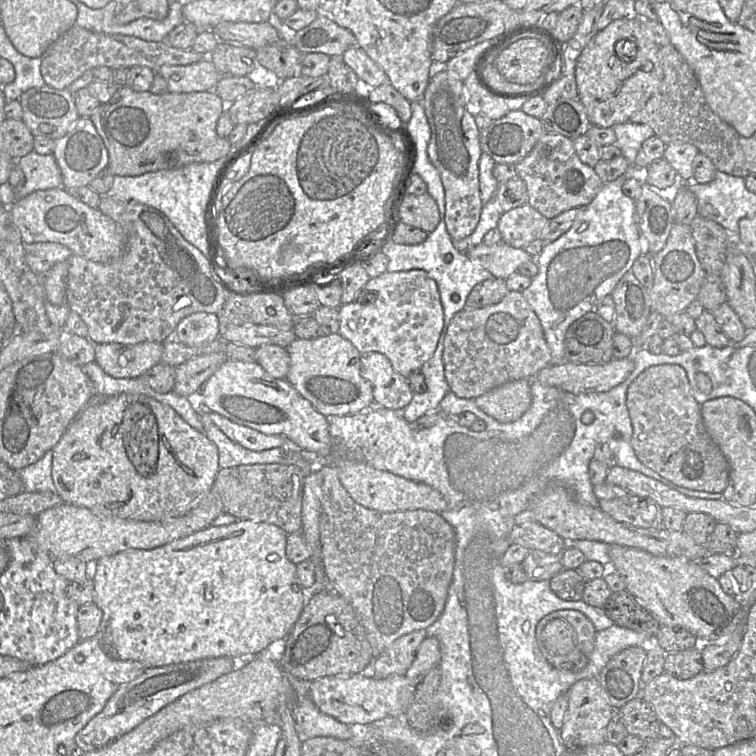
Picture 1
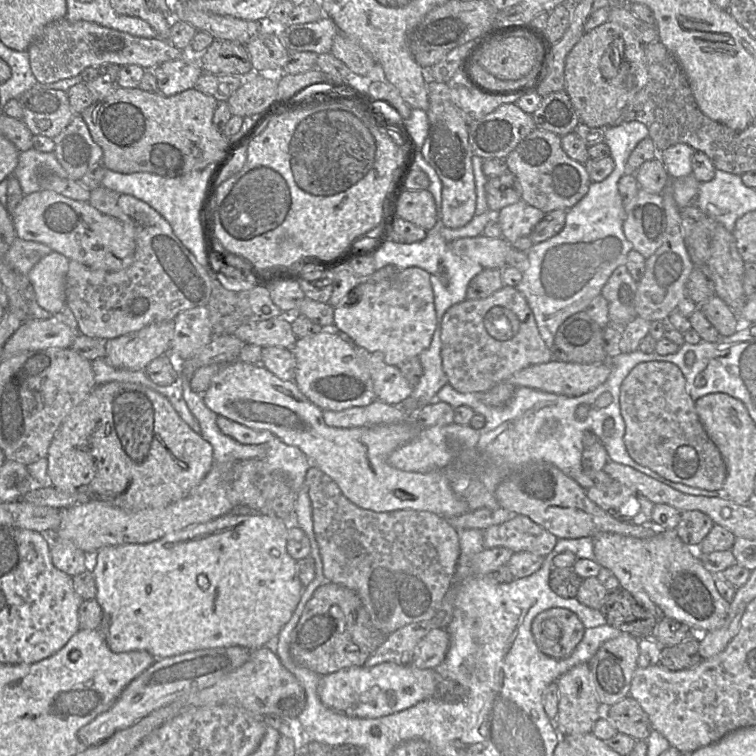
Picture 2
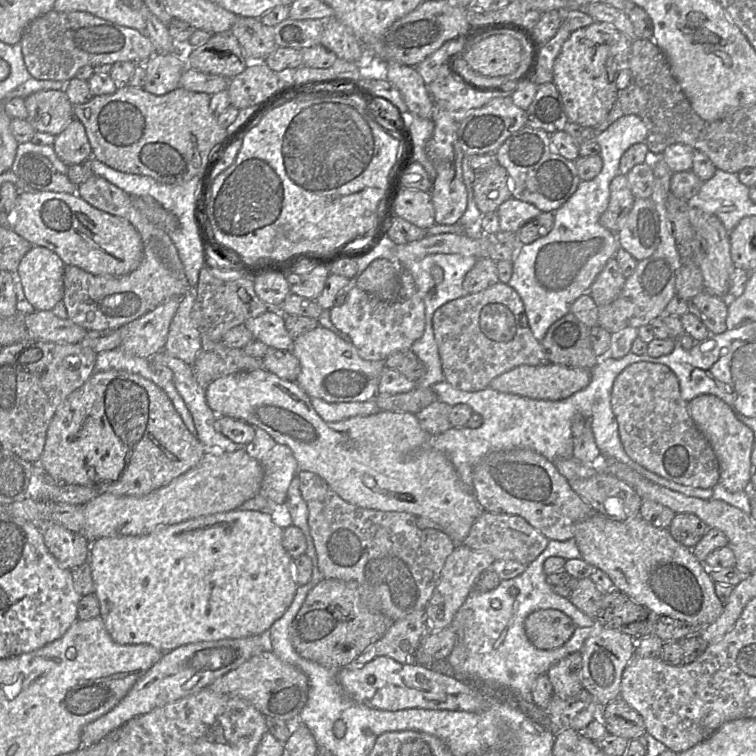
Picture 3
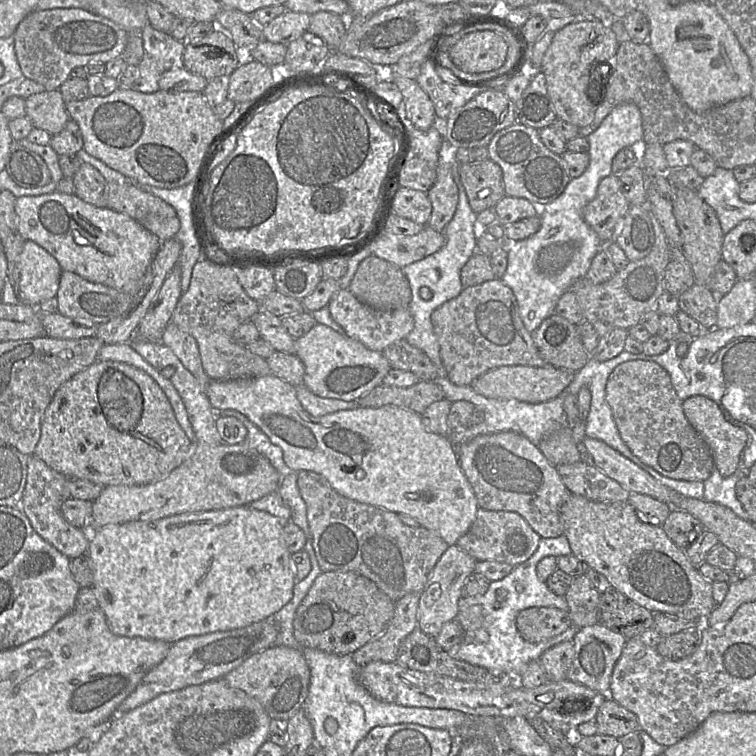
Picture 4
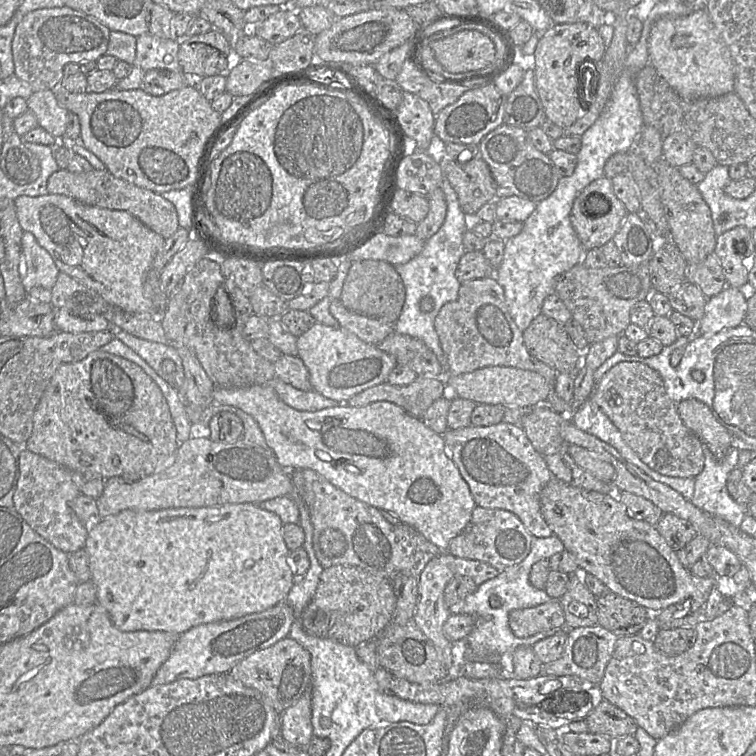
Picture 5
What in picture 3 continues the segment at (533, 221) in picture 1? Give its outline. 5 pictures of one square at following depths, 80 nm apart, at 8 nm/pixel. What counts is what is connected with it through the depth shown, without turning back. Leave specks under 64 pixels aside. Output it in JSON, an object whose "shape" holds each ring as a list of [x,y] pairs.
{"shape":[[[510,198],[496,210],[501,231],[516,233],[524,224],[538,217],[541,211],[534,205]]]}

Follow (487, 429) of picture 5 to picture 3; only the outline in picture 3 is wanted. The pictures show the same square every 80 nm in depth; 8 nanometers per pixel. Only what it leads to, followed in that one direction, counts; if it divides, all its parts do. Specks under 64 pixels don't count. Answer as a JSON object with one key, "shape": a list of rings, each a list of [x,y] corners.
{"shape":[[[528,448],[485,456],[473,470],[472,490],[484,511],[519,515],[549,540],[573,538],[575,526],[597,513],[571,488],[554,462]]]}

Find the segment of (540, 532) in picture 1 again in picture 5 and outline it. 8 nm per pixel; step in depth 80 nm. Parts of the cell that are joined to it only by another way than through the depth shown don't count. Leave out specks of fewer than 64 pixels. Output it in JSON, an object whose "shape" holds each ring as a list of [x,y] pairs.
{"shape":[[[476,505],[469,523],[451,540],[446,551],[455,557],[486,562],[502,572],[520,563],[529,554],[532,540],[533,535],[514,513]]]}

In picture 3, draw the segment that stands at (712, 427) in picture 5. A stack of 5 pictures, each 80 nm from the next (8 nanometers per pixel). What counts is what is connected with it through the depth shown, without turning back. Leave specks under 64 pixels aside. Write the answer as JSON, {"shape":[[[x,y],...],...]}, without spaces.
{"shape":[[[699,395],[688,402],[690,415],[698,429],[707,438],[719,462],[719,483],[729,492],[747,491],[750,488],[753,466],[751,453],[754,432],[743,423],[733,409],[715,395]]]}

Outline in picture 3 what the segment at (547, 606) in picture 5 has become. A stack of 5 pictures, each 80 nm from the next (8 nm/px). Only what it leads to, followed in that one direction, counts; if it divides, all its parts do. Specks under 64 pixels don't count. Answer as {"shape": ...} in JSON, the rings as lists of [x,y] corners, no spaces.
{"shape":[[[553,608],[535,610],[524,621],[527,638],[542,650],[552,650],[565,644],[576,627],[567,614]]]}

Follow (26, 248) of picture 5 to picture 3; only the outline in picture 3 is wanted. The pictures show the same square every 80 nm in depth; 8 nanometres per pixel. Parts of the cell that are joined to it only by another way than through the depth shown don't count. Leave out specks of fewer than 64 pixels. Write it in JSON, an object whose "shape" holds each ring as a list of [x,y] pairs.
{"shape":[[[33,245],[25,254],[17,268],[16,277],[20,281],[27,300],[35,310],[51,311],[64,297],[64,272],[66,265],[53,251]]]}

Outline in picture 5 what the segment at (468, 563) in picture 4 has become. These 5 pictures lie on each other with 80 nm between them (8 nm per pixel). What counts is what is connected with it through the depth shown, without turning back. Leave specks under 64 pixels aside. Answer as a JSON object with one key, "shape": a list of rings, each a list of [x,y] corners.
{"shape":[[[442,551],[439,555],[435,556],[426,564],[421,572],[418,582],[418,599],[413,620],[433,643],[441,663],[446,668],[451,668],[453,665],[452,642],[445,637],[443,626],[452,612],[445,603],[444,590],[456,574],[447,565],[447,553],[447,551]]]}

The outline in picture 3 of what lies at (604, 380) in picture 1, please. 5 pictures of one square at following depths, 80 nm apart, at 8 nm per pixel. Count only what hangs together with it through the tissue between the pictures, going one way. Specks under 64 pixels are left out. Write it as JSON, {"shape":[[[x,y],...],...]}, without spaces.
{"shape":[[[548,363],[543,366],[522,365],[494,378],[488,388],[537,400],[562,400],[586,388],[591,381],[591,369],[570,368]]]}

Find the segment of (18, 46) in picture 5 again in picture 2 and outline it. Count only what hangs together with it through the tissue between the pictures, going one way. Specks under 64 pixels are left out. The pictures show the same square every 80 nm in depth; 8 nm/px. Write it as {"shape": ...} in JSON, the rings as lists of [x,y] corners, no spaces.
{"shape":[[[61,19],[45,26],[28,50],[30,67],[39,83],[54,83],[72,78],[88,67],[102,64],[138,65],[145,70],[185,57],[185,53],[166,39],[132,36],[88,21]]]}

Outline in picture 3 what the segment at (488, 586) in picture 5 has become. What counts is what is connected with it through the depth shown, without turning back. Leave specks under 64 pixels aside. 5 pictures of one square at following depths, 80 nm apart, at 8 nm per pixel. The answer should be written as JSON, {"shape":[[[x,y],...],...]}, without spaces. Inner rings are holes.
{"shape":[[[574,538],[565,541],[551,539],[544,551],[527,565],[522,574],[501,580],[497,587],[489,591],[472,589],[450,625],[456,634],[456,641],[446,660],[456,676],[471,676],[492,689],[507,690],[520,699],[532,700],[532,685],[539,675],[546,674],[550,667],[565,656],[580,652],[586,639],[597,629],[606,629],[598,626],[595,618],[579,610],[568,597],[558,595],[550,588],[543,564],[552,556],[564,559],[581,558]],[[549,608],[567,614],[577,627],[562,646],[552,650],[542,650],[536,648],[527,638],[524,621],[535,610]]]}

